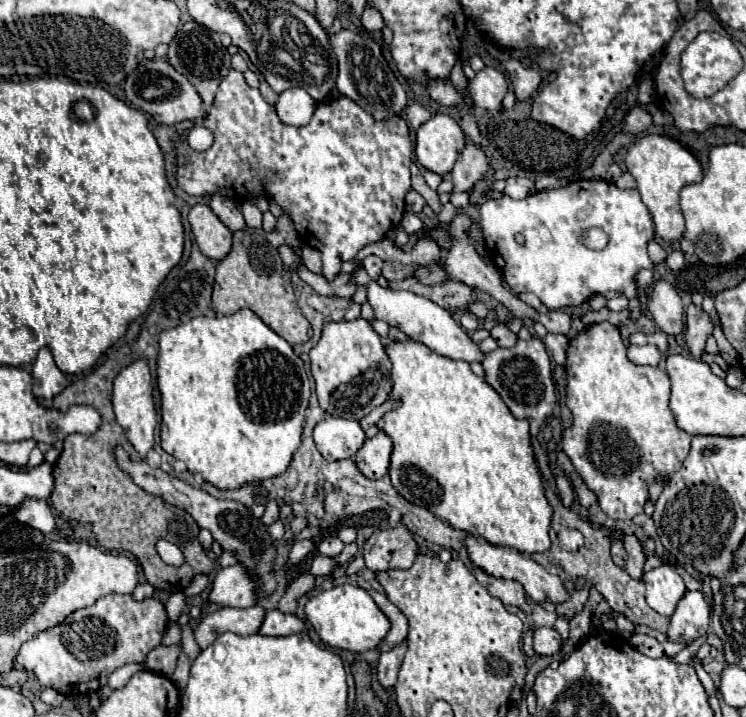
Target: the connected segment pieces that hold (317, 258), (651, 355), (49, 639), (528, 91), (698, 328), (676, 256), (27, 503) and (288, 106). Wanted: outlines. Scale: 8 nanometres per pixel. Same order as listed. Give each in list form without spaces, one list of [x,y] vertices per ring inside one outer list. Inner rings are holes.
[[[302,246],[302,261],[312,271],[318,275],[322,275],[322,255],[321,253],[310,247],[310,246]]]
[[[632,345],[632,349],[628,349],[628,359],[636,365],[658,365],[660,357],[656,345]]]
[[[112,593],[92,607],[74,611],[60,625],[36,635],[36,639],[26,641],[16,655],[16,663],[34,673],[42,687],[52,687],[62,695],[98,691],[114,669],[126,663],[142,663],[146,653],[162,643],[166,623],[168,615],[160,601],[134,601],[132,595]]]
[[[508,59],[508,61],[504,61],[504,67],[506,67],[508,75],[510,75],[510,81],[512,81],[516,99],[518,99],[518,101],[530,99],[530,97],[536,93],[538,85],[542,83],[542,75],[540,75],[536,69],[524,67],[518,59]]]
[[[690,305],[686,309],[686,345],[690,347],[692,357],[700,359],[704,353],[706,337],[712,333],[712,323],[708,315],[702,311],[702,307]]]
[[[670,247],[664,265],[666,265],[668,269],[672,269],[672,271],[680,271],[680,269],[684,267],[684,253],[682,253],[680,249],[676,249],[676,247]]]
[[[24,499],[16,511],[16,519],[22,523],[28,523],[30,527],[50,533],[54,529],[54,515],[50,511],[50,505],[44,499]]]
[[[300,87],[286,89],[284,93],[280,93],[276,101],[276,113],[280,121],[294,127],[306,125],[314,113],[314,107],[316,107],[316,101]]]

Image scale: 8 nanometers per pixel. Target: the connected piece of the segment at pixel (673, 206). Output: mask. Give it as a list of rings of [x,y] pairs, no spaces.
[[[642,135],[626,153],[626,167],[638,183],[642,203],[650,209],[656,223],[656,235],[668,243],[674,243],[684,233],[684,217],[680,211],[680,191],[688,183],[700,183],[704,179],[698,159],[676,139],[668,135]]]

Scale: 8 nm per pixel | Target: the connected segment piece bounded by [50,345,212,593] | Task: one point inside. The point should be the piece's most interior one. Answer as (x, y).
(89, 486)

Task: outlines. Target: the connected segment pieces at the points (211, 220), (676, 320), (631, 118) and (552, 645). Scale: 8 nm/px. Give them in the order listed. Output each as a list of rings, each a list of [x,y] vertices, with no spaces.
[[[194,205],[188,219],[200,251],[214,261],[222,261],[232,249],[232,231],[208,205]]]
[[[654,281],[646,293],[644,309],[652,315],[654,323],[668,335],[678,335],[682,331],[682,301],[674,287],[666,281]]]
[[[636,105],[624,123],[624,131],[628,133],[642,133],[652,125],[652,115],[648,113],[648,109],[644,105]]]
[[[540,627],[534,631],[534,651],[538,655],[556,655],[562,647],[562,639],[554,629]]]

